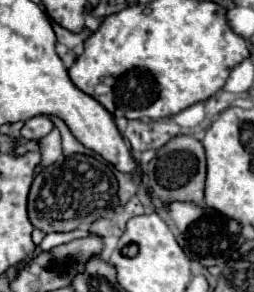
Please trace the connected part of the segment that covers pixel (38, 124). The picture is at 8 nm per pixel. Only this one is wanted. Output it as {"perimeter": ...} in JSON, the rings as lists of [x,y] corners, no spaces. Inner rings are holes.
{"perimeter":[[[36,115],[32,119],[28,119],[22,127],[22,137],[26,139],[42,139],[46,137],[50,131],[54,129],[54,123],[46,117],[46,115]]]}

